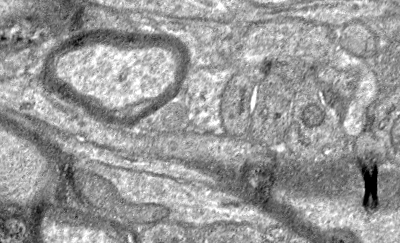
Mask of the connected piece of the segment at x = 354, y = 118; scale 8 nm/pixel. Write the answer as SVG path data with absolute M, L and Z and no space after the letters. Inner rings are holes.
M338 47L327 64L340 71L356 72L358 75L356 89L346 103L346 114L341 121L344 133L355 139L364 130L371 131L374 107L382 97L377 75L372 68L372 60L366 60Z

